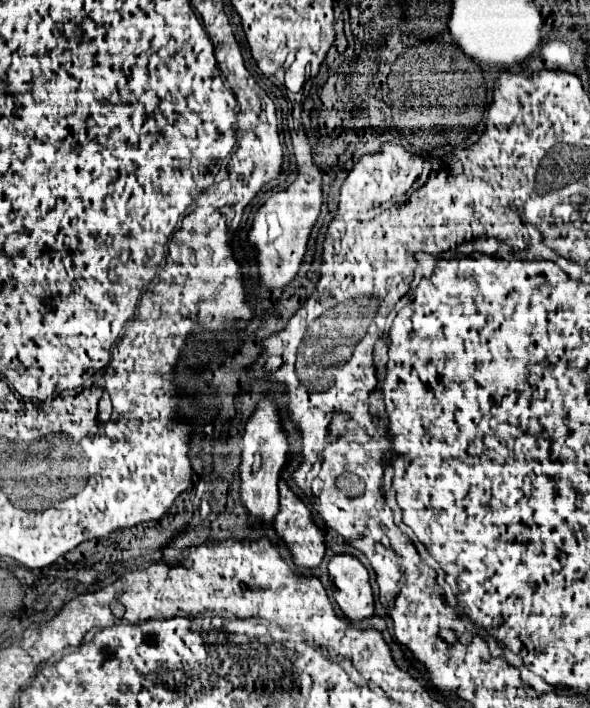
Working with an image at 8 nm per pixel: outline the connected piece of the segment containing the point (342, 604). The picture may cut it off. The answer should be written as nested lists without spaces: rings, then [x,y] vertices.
[[[336,555],[328,563],[334,585],[334,601],[350,623],[366,621],[374,615],[374,597],[366,567],[350,555]]]

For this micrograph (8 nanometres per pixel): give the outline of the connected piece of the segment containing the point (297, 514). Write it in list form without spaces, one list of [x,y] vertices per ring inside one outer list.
[[[280,481],[280,513],[274,519],[274,531],[286,545],[296,567],[316,569],[324,557],[324,537],[312,523],[308,507]]]

